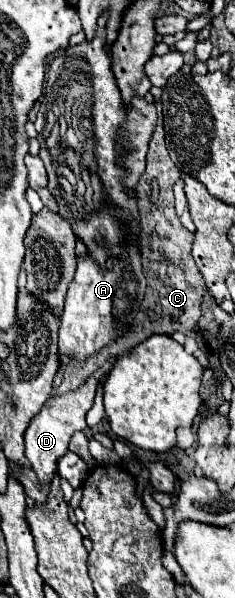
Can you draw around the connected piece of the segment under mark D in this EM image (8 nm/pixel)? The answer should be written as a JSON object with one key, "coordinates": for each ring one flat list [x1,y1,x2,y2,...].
{"coordinates":[[106,360,104,366,92,378,88,378,88,382,84,386,80,386,78,392,68,392,64,396,48,398,46,406,32,418,32,422,24,434,24,442,26,442,26,458,30,460,32,470,36,472,40,484,50,484,52,478,56,476,58,460,68,452,68,442,70,442,72,434,76,430,86,430,86,412,92,408,98,380,104,372,108,372,112,368,112,364,114,364,114,360]]}

